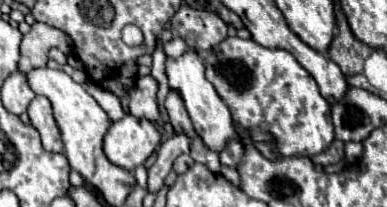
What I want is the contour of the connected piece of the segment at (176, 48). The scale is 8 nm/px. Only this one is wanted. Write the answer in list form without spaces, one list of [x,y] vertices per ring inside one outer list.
[[[174,34],[174,38],[164,44],[164,52],[166,52],[168,58],[178,58],[178,56],[182,56],[182,54],[188,52],[188,50],[190,50],[190,48],[188,48],[186,40],[182,40],[178,34]]]

